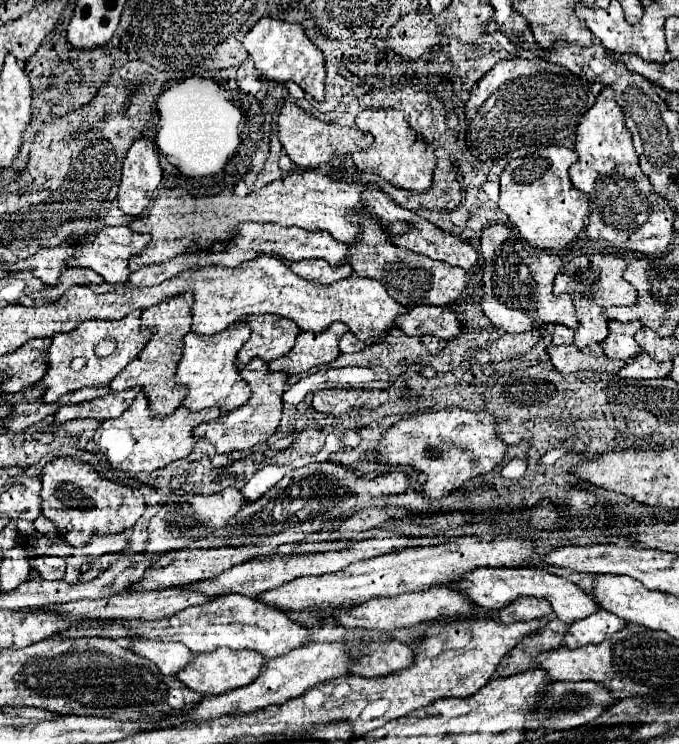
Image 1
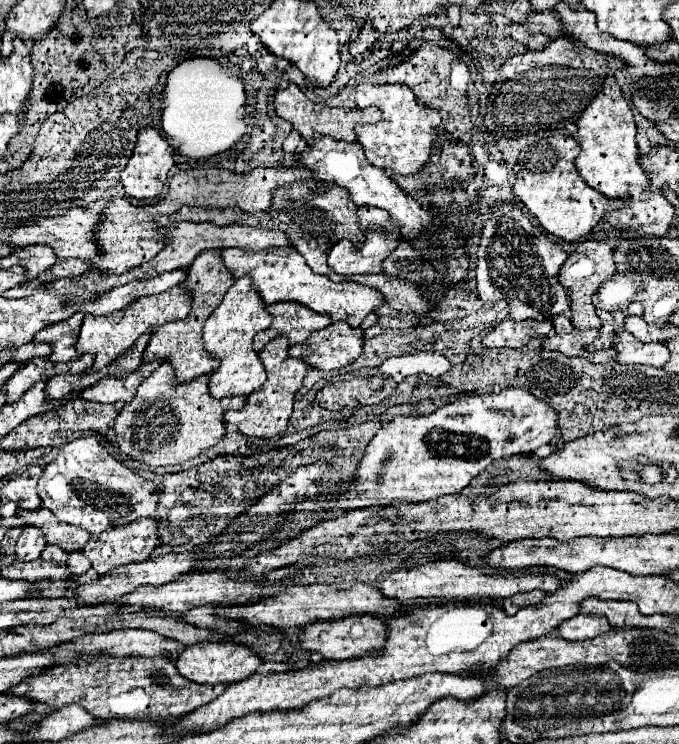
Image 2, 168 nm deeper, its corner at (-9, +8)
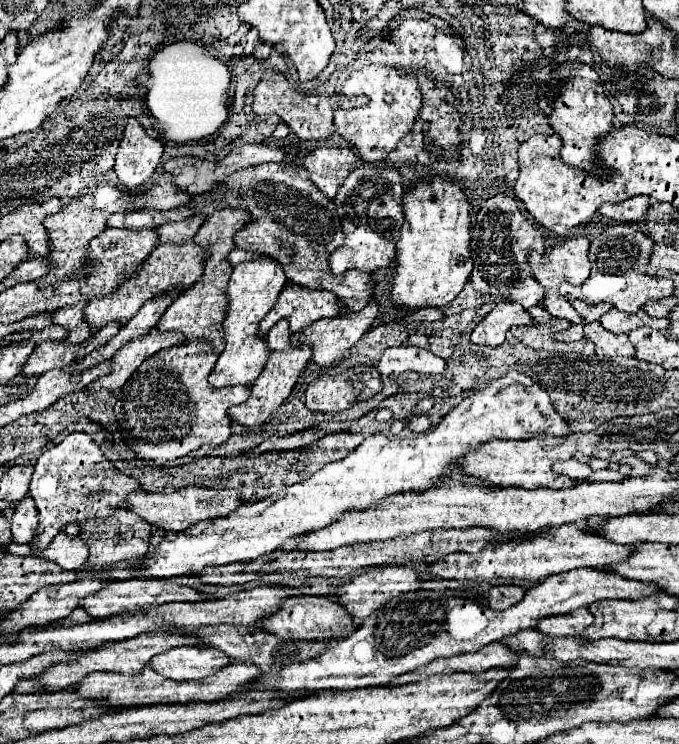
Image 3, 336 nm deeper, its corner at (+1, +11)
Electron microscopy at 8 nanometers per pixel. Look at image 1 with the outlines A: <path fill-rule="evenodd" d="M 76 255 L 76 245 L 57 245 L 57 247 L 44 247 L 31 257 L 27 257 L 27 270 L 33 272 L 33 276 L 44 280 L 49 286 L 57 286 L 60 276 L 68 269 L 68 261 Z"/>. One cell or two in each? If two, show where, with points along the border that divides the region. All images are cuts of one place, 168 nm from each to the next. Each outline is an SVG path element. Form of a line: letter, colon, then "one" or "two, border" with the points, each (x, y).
A: one

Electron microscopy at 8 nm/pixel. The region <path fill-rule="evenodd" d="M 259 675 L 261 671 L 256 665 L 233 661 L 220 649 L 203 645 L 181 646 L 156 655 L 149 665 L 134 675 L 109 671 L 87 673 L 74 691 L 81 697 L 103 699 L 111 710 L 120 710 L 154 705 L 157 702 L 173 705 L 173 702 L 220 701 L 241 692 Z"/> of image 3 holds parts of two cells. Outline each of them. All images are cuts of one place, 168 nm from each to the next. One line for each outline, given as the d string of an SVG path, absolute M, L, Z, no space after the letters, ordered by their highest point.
M207 646L173 647L150 660L153 671L173 681L198 681L221 672L233 662L220 649Z
M233 661L229 665L225 665L221 672L204 677L204 679L181 682L160 676L160 673L153 671L150 665L146 665L140 672L134 673L134 675L109 671L87 673L87 676L75 686L74 691L80 694L81 697L103 699L111 710L120 710L123 708L154 705L157 702L173 705L173 702L220 701L220 699L226 699L226 697L232 694L241 692L241 690L246 688L247 684L251 684L251 681L255 680L259 675L261 675L261 671L256 665Z

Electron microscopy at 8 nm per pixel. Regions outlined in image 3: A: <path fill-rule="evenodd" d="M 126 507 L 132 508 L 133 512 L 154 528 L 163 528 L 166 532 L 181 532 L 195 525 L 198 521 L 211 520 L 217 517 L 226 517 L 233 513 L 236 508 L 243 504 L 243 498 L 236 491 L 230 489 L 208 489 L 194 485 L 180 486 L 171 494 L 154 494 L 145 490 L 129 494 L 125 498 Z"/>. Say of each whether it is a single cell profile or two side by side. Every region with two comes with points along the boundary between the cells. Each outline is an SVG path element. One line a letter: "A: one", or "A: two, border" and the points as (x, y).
A: one

